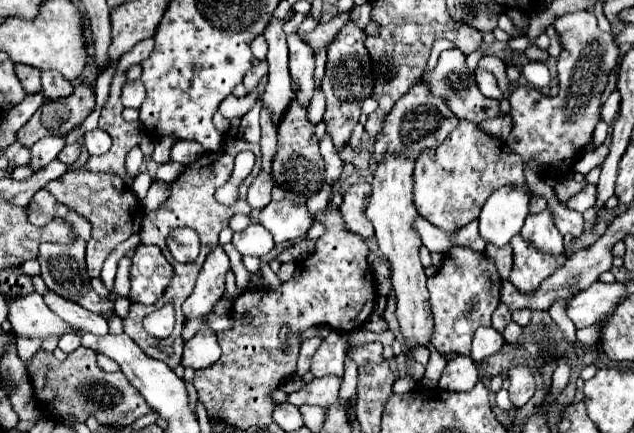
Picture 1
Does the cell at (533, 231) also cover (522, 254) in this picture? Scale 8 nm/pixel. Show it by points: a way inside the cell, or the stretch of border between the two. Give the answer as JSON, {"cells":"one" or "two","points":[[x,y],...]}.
{"cells":"two","points":[[520,234],[520,236],[525,241],[531,243],[533,247],[536,247],[539,251],[542,251],[543,253],[556,256],[566,254]]}

